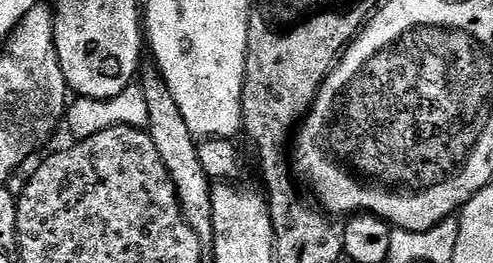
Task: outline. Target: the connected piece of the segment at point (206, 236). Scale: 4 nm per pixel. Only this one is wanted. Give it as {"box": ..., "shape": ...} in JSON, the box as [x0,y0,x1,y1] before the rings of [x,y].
{"box":[141,71,213,246],"shape":[[[158,71],[145,72],[142,73],[143,80],[141,76],[145,103],[149,105],[149,122],[145,131],[153,138],[153,146],[157,146],[157,154],[161,154],[161,162],[165,162],[165,170],[169,170],[169,178],[177,190],[183,216],[200,242],[205,246],[210,245],[213,238],[213,202],[211,201],[213,180],[202,169],[198,157],[197,138],[189,130],[189,126],[185,126],[185,118],[181,118],[181,110],[177,110],[177,102],[173,102],[173,94],[169,94],[169,86]]]}

